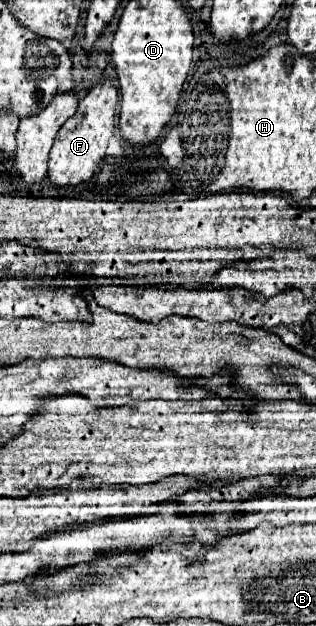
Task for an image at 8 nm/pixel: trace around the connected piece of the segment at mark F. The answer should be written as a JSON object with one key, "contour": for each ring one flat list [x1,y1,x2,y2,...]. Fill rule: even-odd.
{"contour":[[110,81,88,91,88,95,80,101,78,111,70,117,64,127,58,131,54,147,50,151,48,161,48,179,54,187,76,187,88,183,94,173,98,173,100,165,106,159,106,147,110,137,114,135,114,115,118,105,118,91]]}

